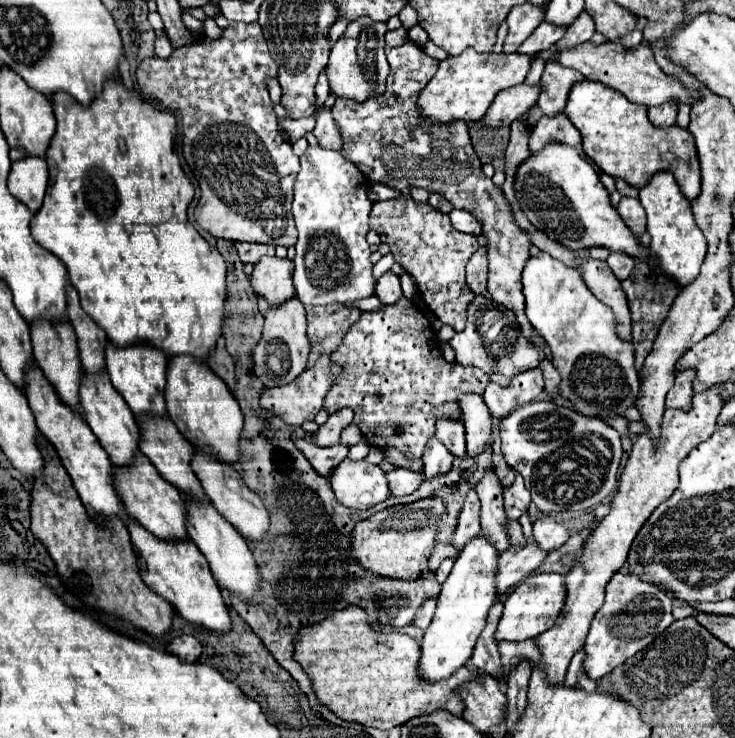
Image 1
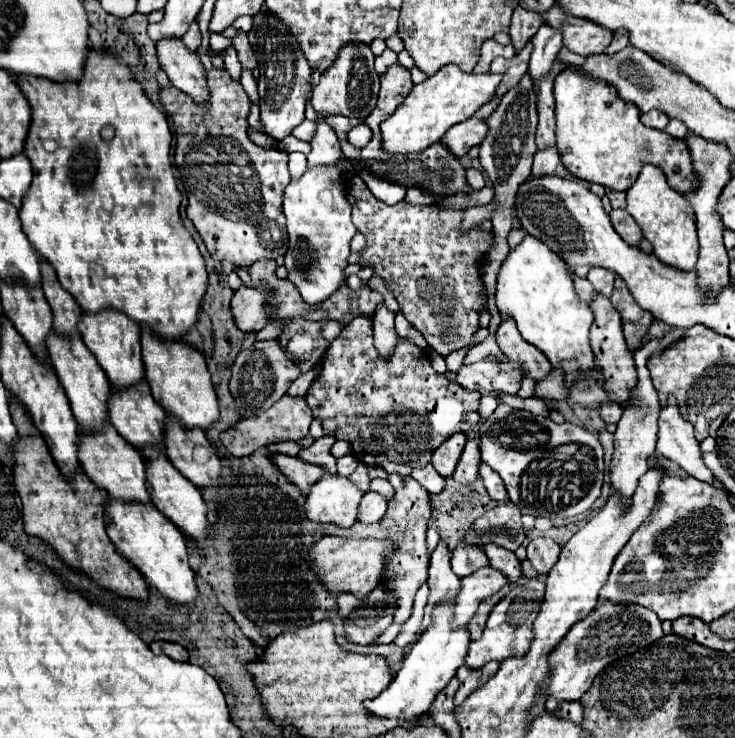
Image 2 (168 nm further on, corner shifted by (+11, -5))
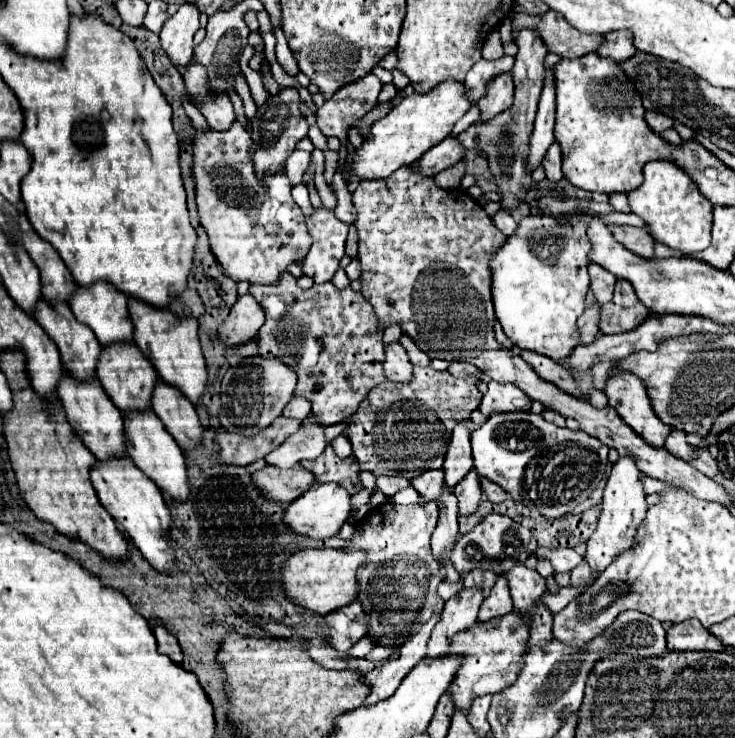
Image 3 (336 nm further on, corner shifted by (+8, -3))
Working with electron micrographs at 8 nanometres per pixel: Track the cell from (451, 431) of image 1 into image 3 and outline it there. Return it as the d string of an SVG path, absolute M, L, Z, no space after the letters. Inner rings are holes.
M458 424L452 432L452 442L446 452L444 460L444 474L446 484L456 486L468 470L472 470L472 450L470 450L470 430L464 424Z

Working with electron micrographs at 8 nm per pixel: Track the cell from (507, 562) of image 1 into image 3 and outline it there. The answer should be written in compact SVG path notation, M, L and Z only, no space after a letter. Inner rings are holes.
M478 588L462 590L454 598L450 598L442 610L440 622L434 626L432 636L428 640L426 658L438 658L442 656L454 634L460 630L468 630L468 626L474 626L478 622L478 608L482 604L482 592Z

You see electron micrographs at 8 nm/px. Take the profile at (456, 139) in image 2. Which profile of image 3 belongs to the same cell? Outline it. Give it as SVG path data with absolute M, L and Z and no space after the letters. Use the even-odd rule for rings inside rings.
M450 136L444 142L440 142L440 146L432 146L428 154L422 154L416 166L420 174L436 176L438 172L454 166L462 156L464 156L464 148L460 146L460 142L454 136Z

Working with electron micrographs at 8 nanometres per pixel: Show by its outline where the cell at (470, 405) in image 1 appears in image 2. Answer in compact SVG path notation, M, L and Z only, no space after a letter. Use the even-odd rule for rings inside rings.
M467 438L467 444L463 448L463 454L457 462L457 468L453 472L453 480L459 484L469 484L477 478L479 472L479 450L477 450L477 438Z

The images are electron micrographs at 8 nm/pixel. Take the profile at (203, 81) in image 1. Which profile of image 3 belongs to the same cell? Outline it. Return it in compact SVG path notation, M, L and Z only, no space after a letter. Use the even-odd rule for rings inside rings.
M234 122L234 126L226 132L198 132L194 140L194 180L196 180L196 204L200 214L200 224L210 236L210 246L216 260L222 264L224 272L234 282L250 282L250 284L276 284L280 274L288 270L290 264L300 262L304 254L308 254L308 246L312 246L312 238L308 238L308 228L304 226L304 216L296 206L290 194L290 182L286 174L268 176L266 182L260 182L252 170L252 154L256 152L256 144L252 142L248 130Z

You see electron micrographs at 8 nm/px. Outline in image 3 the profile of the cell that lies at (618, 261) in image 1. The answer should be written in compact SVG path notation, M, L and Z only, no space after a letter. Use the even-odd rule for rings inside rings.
M592 262L590 264L590 282L592 282L590 290L594 292L594 296L600 304L606 304L612 300L612 292L614 292L614 284L616 284L616 276L612 272L608 272L600 264Z

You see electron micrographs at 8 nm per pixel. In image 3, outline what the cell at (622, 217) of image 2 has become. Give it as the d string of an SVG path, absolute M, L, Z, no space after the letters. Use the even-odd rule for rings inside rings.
M612 226L612 236L620 242L626 250L634 252L640 258L654 258L654 240L642 228L632 226Z

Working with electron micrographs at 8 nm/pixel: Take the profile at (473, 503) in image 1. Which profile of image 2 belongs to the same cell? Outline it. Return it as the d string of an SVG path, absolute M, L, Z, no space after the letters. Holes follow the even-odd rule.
M463 536L457 544L457 548L453 550L453 558L451 558L453 572L459 578L463 578L487 564L489 564L489 560L487 560L485 552L481 548L477 548L477 544L467 544L467 538Z

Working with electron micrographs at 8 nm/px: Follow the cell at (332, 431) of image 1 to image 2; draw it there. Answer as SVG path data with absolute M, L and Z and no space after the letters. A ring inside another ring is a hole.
M325 434L325 436L317 438L309 448L301 450L301 452L299 452L299 458L305 460L305 462L323 466L325 470L329 470L329 472L333 474L333 472L335 472L335 458L333 458L331 452L329 452L331 446L333 446L333 442L335 442L335 436Z

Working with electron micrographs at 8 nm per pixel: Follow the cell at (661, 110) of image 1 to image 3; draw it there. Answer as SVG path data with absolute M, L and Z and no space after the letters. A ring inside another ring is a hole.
M646 112L644 118L646 118L646 124L648 124L656 134L660 134L662 130L672 128L672 124L674 124L672 118L668 118L668 116L660 114L660 112Z

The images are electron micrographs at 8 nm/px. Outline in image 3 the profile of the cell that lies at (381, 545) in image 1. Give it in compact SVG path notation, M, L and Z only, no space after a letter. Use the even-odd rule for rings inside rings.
M302 550L286 560L282 566L282 586L298 606L312 610L314 614L326 616L336 608L342 608L356 600L356 570L364 562L364 552L346 552L346 550Z

